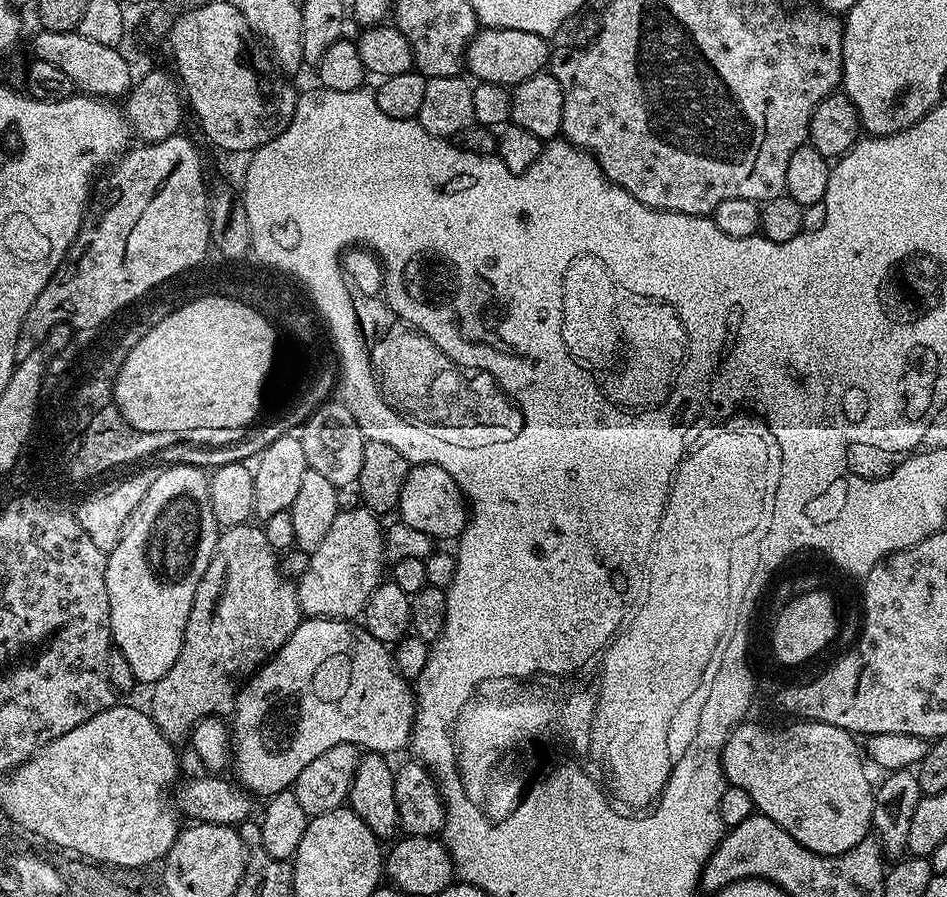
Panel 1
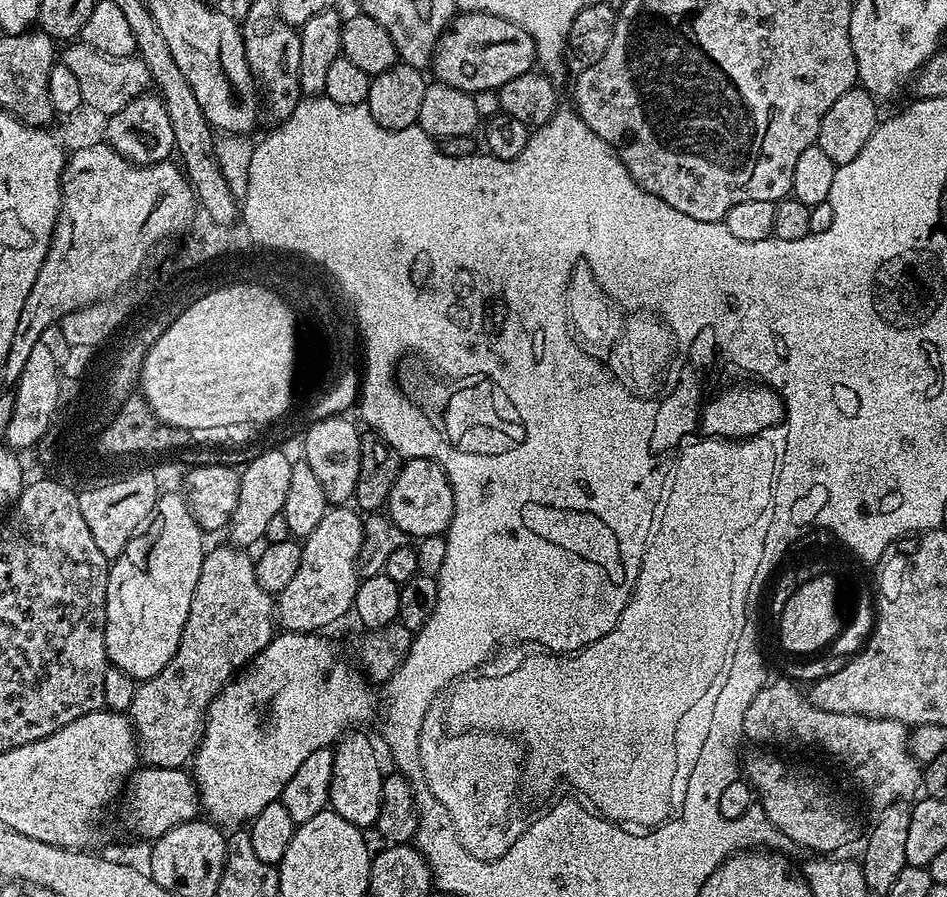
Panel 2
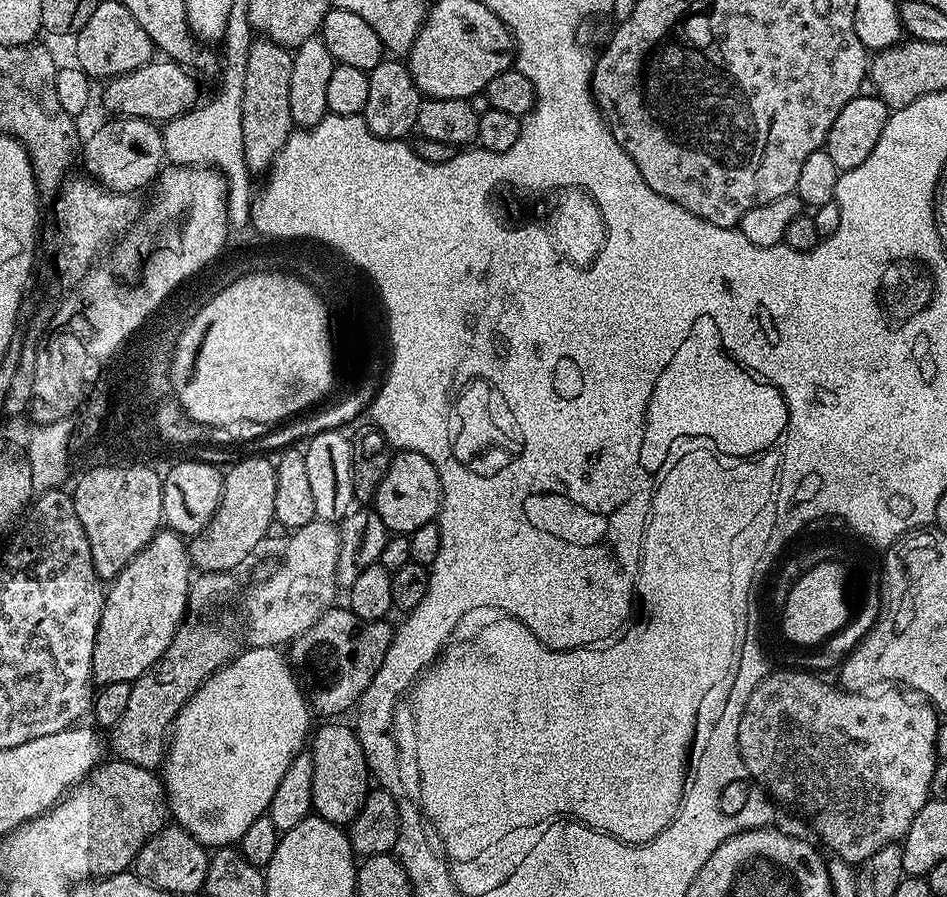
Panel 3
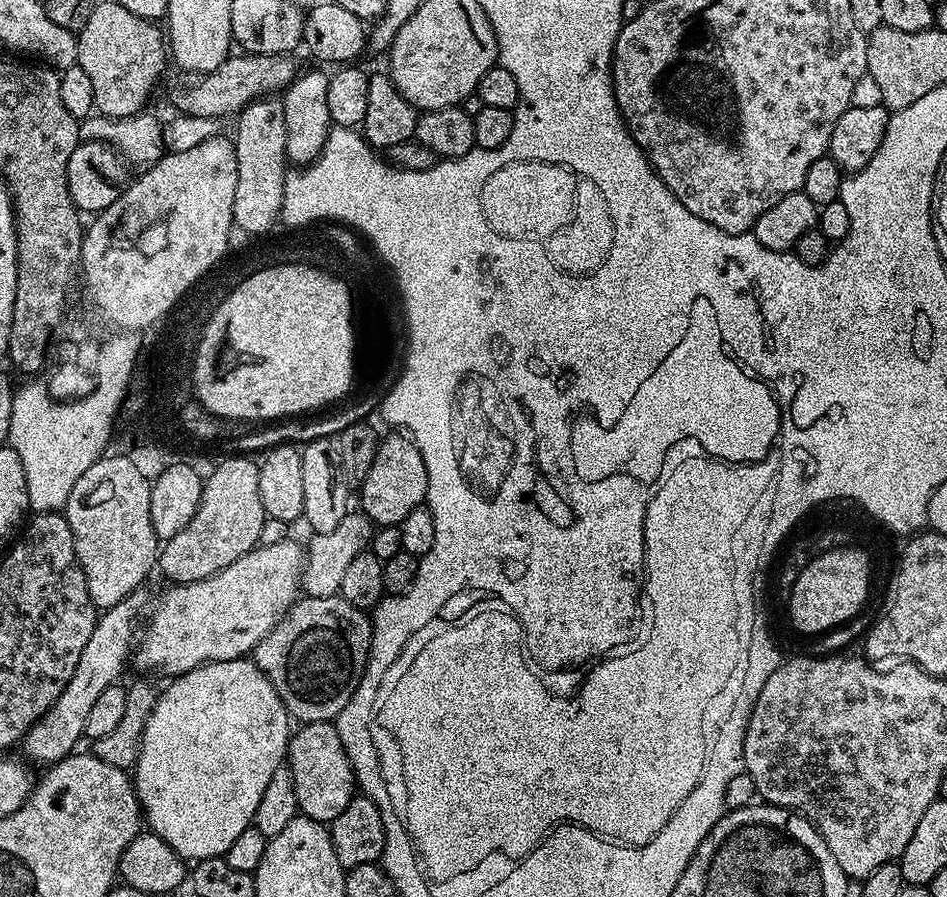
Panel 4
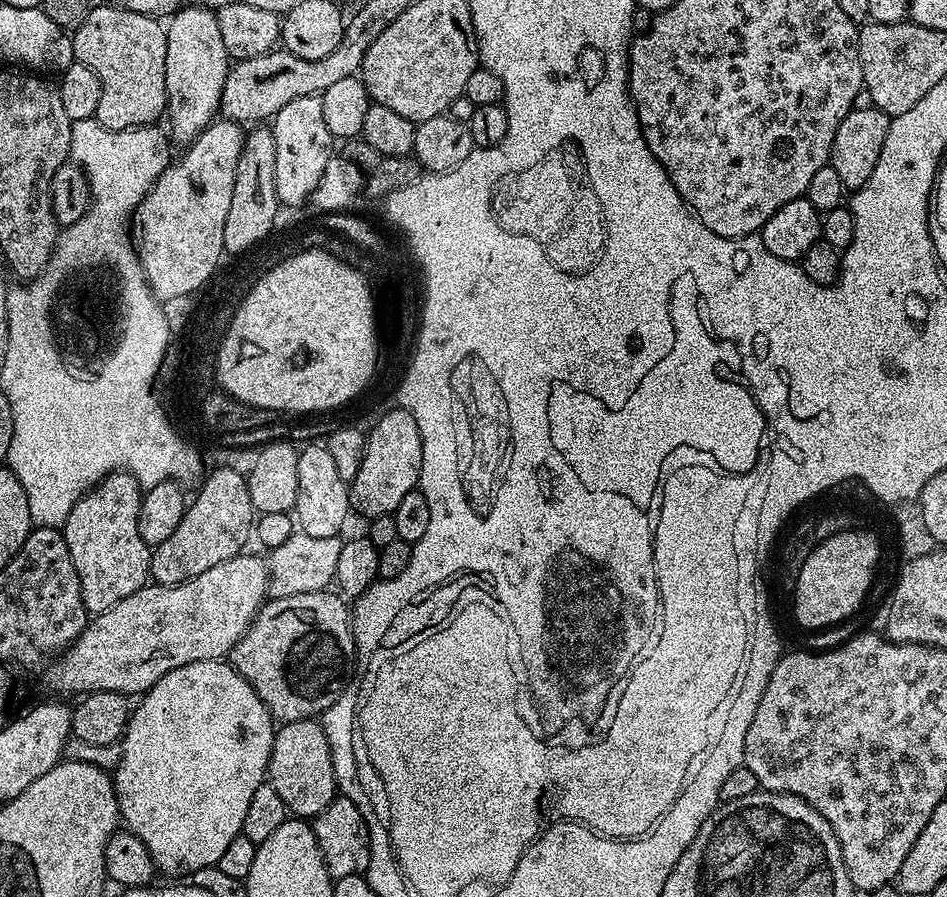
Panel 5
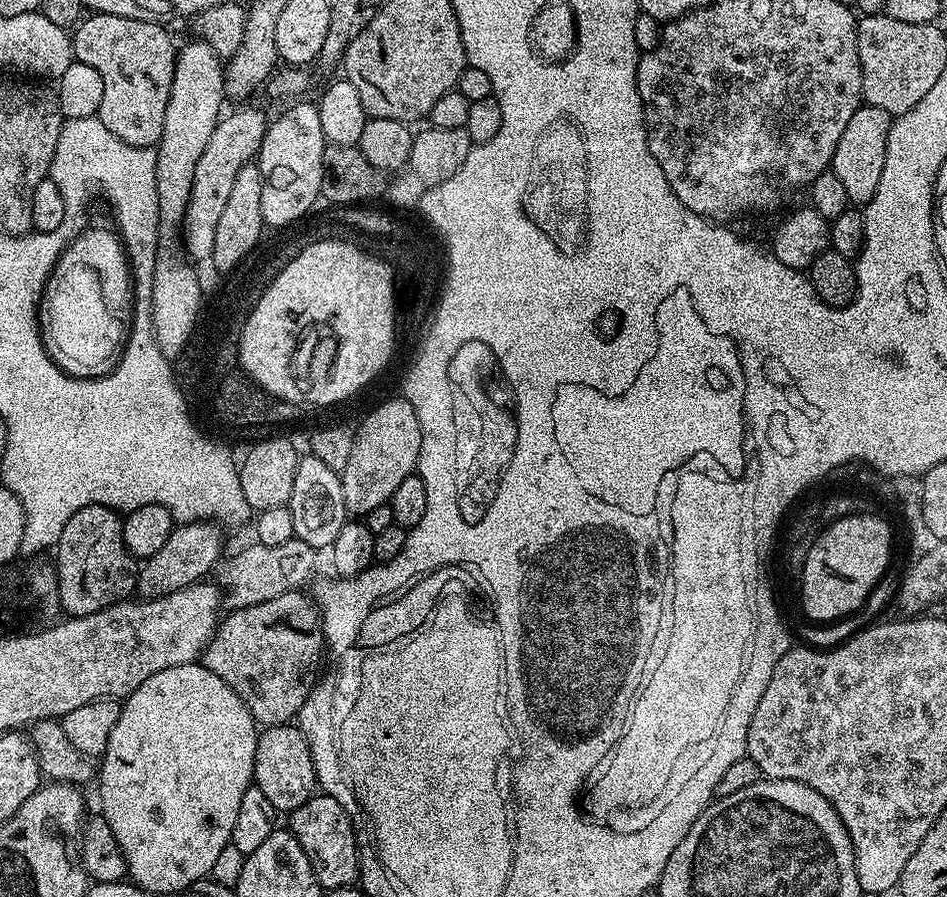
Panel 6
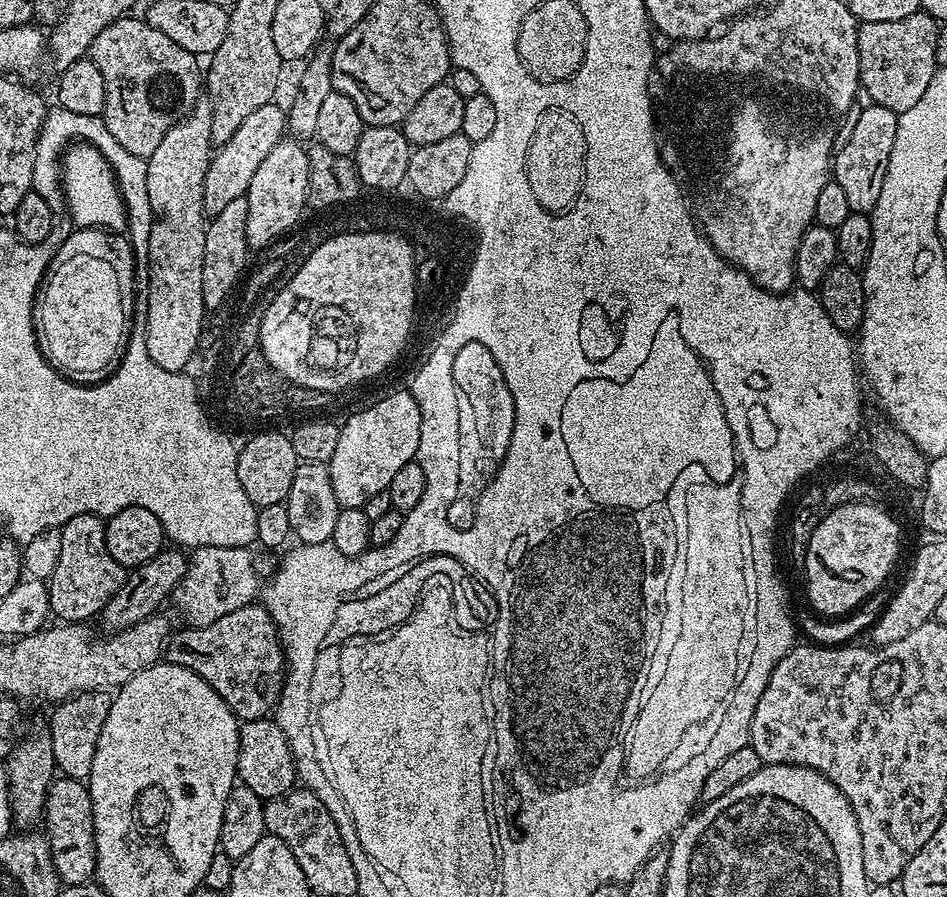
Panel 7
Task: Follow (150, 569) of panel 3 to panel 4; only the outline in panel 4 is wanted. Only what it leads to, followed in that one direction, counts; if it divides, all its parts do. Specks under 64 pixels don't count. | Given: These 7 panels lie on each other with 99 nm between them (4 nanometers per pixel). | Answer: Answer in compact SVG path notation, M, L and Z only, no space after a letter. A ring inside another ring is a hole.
M137 590L113 608L105 608L99 613L94 634L90 634L90 642L86 642L82 649L82 658L78 658L78 666L70 682L66 682L66 690L62 690L58 702L54 702L54 706L50 706L50 710L46 710L46 714L42 714L42 718L34 722L34 726L30 726L24 736L22 749L30 759L37 760L43 766L51 766L77 751L76 743L85 735L87 718L94 702L97 702L99 695L107 687L121 679L119 676L123 674L124 667L130 664L134 637L138 632L136 619L144 608L142 593L143 591Z

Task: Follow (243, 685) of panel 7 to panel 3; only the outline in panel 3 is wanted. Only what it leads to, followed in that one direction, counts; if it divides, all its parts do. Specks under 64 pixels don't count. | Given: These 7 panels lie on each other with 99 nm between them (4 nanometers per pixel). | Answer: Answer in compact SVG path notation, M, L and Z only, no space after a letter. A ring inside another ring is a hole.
M333 606L322 614L298 639L293 640L286 655L307 695L313 713L321 712L324 718L340 718L344 711L355 709L360 696L374 682L374 674L378 666L386 658L386 650L390 650L390 642L394 635L393 625L387 619L359 620L346 606Z

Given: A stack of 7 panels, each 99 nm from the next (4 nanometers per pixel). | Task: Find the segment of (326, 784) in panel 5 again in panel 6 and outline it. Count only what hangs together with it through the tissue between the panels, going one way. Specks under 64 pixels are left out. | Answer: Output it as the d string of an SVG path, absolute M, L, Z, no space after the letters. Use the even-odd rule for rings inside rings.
M295 723L274 724L265 727L256 738L256 761L254 762L254 770L252 771L255 787L262 790L262 794L266 794L266 798L270 798L270 806L274 806L277 813L290 814L298 806L302 806L317 791L316 771L314 770L314 762L310 754L310 746L308 739L305 738L303 732Z

